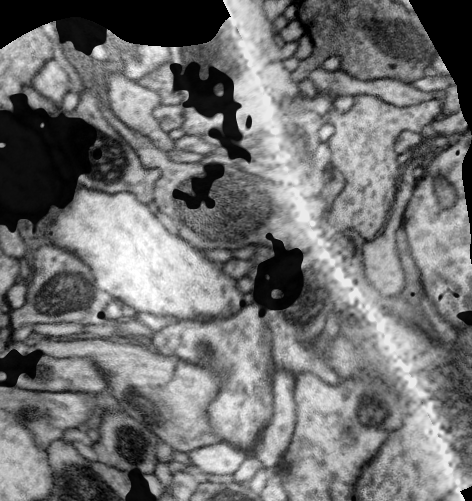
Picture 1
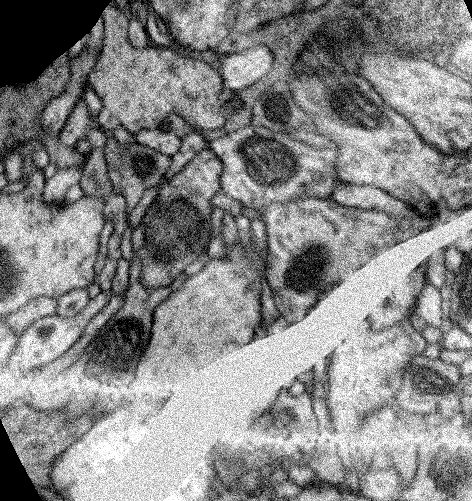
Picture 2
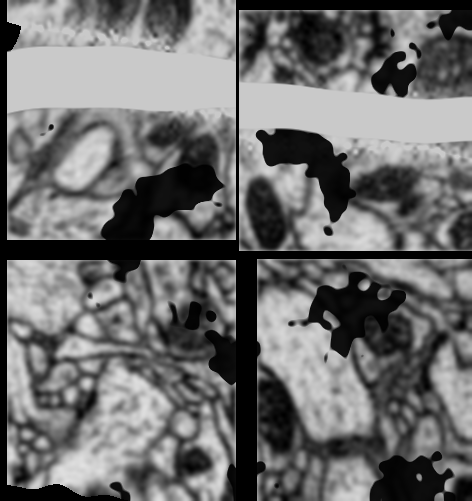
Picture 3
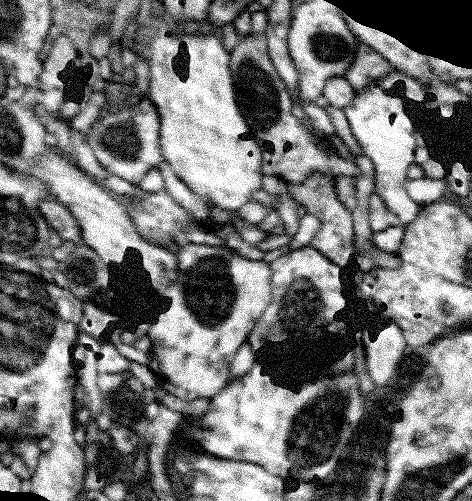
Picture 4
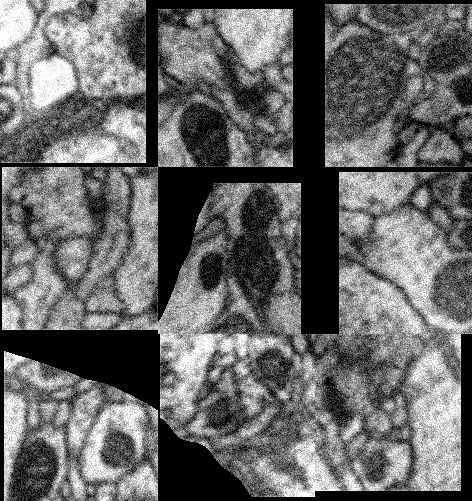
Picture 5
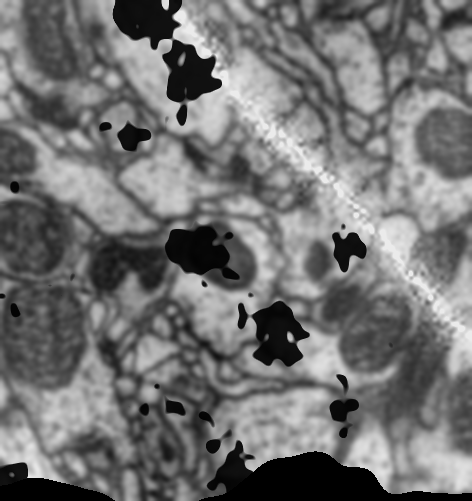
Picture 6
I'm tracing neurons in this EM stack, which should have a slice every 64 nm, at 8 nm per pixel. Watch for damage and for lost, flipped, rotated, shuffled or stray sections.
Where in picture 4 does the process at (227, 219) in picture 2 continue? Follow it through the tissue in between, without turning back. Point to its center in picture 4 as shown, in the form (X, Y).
(272, 224)

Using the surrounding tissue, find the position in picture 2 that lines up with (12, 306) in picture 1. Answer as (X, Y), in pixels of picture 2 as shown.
(317, 480)

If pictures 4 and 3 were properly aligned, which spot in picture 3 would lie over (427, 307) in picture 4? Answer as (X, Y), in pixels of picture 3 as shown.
(31, 224)

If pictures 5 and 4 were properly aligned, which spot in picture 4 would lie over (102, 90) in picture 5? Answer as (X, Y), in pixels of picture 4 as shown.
(432, 332)

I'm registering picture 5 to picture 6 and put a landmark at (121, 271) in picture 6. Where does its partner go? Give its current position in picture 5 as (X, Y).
(459, 64)

